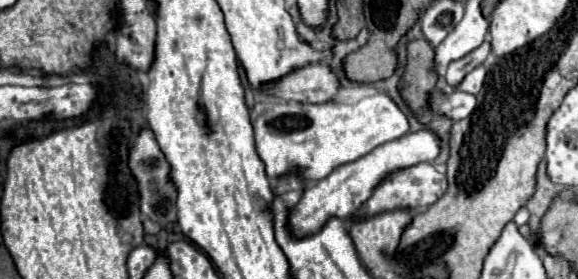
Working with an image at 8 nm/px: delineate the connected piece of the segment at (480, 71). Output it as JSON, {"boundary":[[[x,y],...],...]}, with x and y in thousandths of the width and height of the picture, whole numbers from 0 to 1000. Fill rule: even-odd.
{"boundary":[[[822,240],[791,305],[791,326],[804,326],[804,333],[815,333],[815,341],[825,341],[825,326],[836,312],[836,290],[839,290],[839,240]]]}

